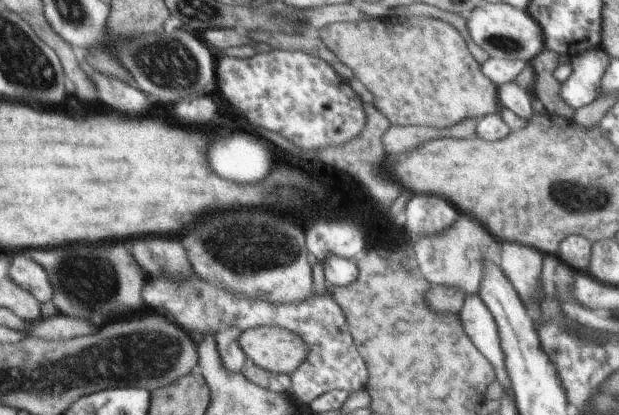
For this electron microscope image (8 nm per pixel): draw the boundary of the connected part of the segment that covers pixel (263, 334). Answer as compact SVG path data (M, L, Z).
M280 326L244 330L238 341L248 362L277 375L293 374L310 354L310 346L297 333Z

